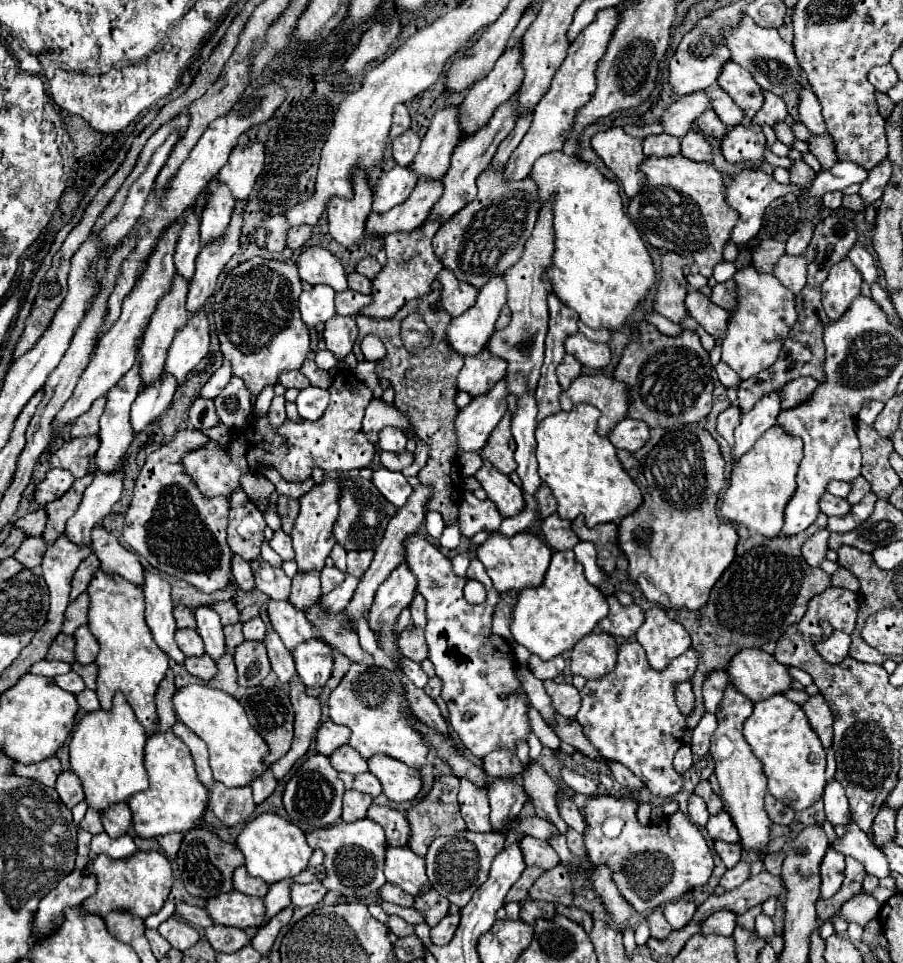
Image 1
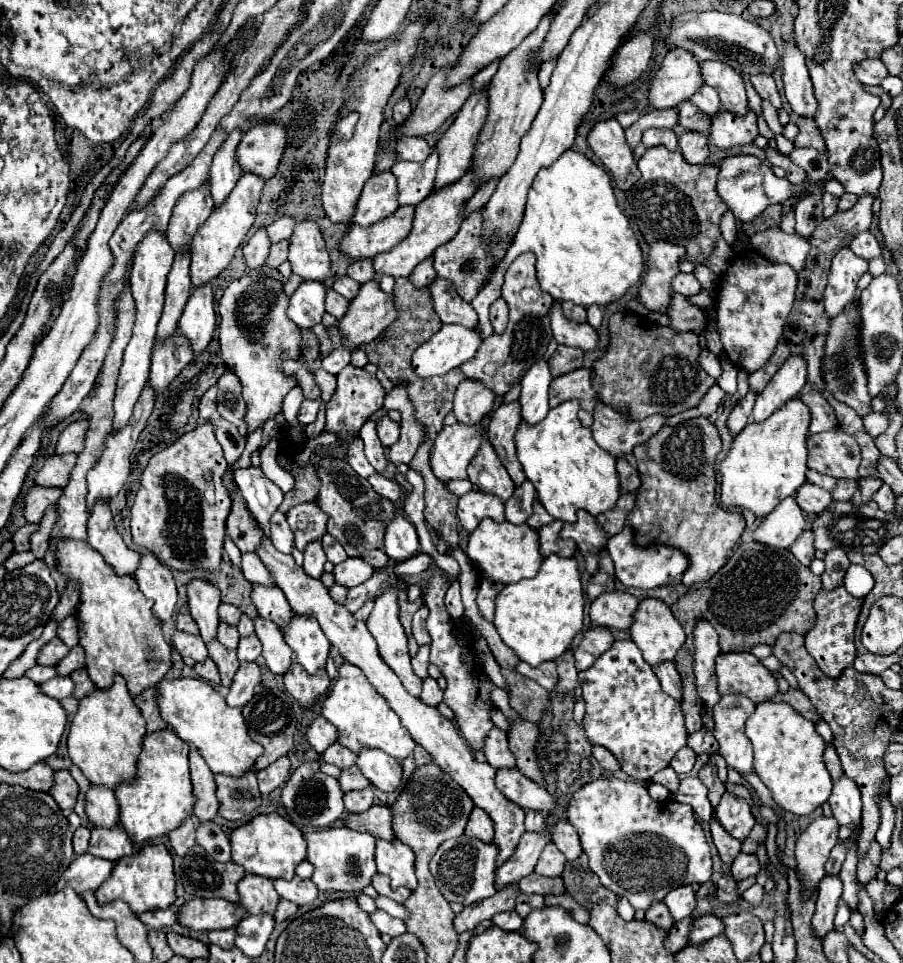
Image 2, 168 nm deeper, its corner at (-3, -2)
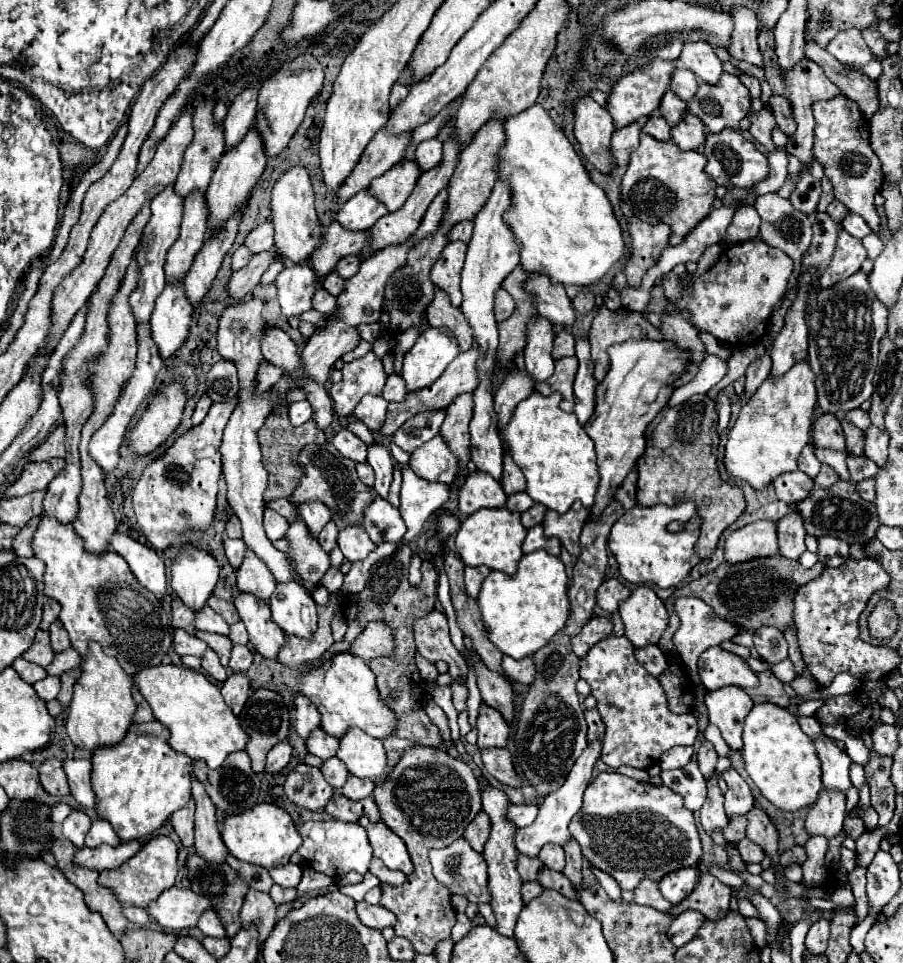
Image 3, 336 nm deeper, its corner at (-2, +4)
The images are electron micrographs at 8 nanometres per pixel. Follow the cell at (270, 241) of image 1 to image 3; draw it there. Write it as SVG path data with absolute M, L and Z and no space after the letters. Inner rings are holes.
M241 245L241 247L237 247L237 249L233 251L231 269L233 269L233 271L239 271L239 269L245 267L249 261L251 261L251 253L247 253L247 249L243 249L243 245Z

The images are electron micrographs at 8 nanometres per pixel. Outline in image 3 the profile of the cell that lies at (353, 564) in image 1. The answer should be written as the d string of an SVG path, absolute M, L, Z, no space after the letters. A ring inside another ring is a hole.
M331 567L331 569L323 575L321 585L323 585L329 593L339 591L339 589L341 589L341 585L343 585L343 573L339 571L339 567Z

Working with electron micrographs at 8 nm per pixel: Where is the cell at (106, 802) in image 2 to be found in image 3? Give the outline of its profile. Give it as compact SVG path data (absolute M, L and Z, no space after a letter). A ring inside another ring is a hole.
M67 759L63 763L71 795L87 811L95 809L95 793L91 789L91 759Z

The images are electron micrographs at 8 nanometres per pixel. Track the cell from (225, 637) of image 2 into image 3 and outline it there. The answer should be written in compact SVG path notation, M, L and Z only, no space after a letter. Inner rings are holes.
M203 607L201 611L195 611L195 629L219 633L219 635L227 635L229 633L229 625L223 621L223 617L219 617L209 607Z

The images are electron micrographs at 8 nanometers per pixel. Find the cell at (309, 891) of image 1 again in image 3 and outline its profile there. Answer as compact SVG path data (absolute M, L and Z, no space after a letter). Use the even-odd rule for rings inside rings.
M283 865L283 867L275 867L269 871L269 875L273 877L273 881L277 885L283 885L283 887L297 887L299 881L301 881L301 867L299 865Z

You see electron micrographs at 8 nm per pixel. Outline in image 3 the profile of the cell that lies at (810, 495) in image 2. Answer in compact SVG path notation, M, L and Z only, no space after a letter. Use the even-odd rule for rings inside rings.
M791 471L791 473L781 473L779 477L775 477L773 487L781 501L795 505L803 497L807 497L807 493L813 487L813 479L807 477L803 471Z

